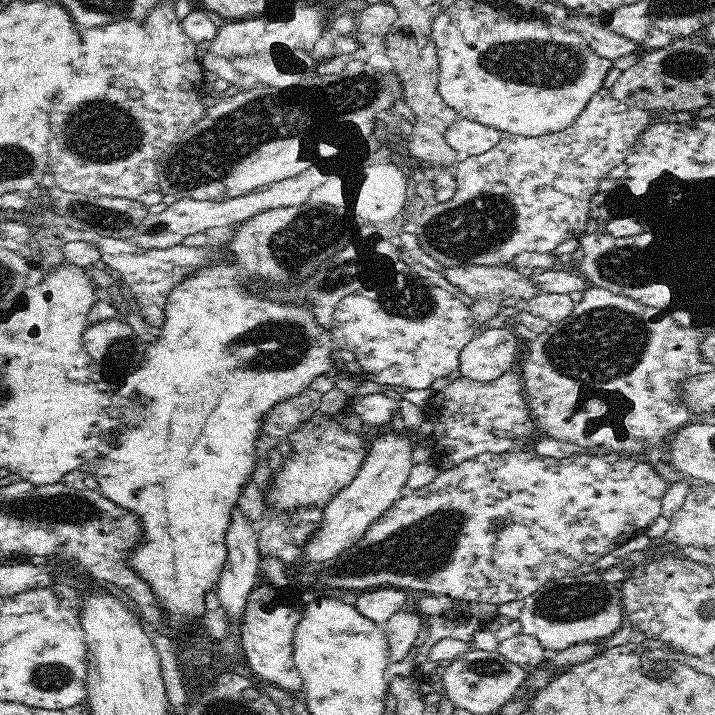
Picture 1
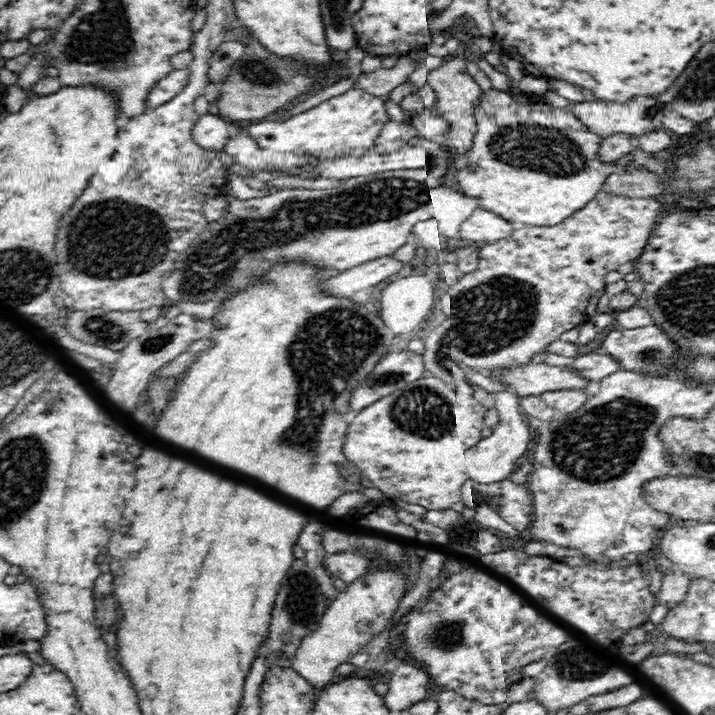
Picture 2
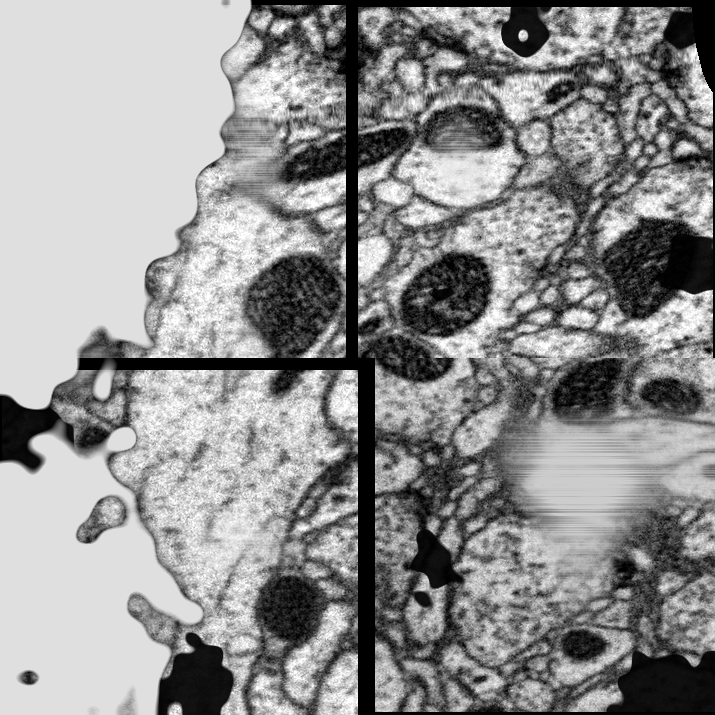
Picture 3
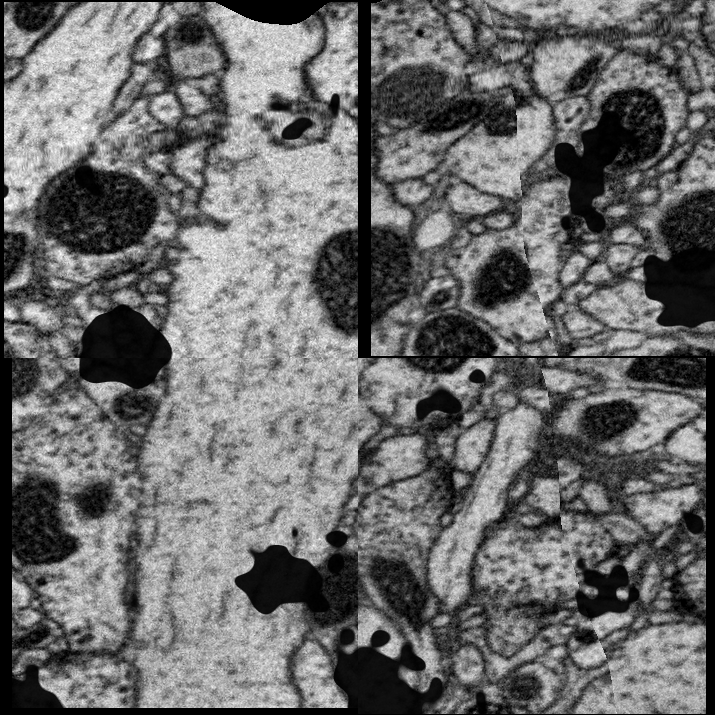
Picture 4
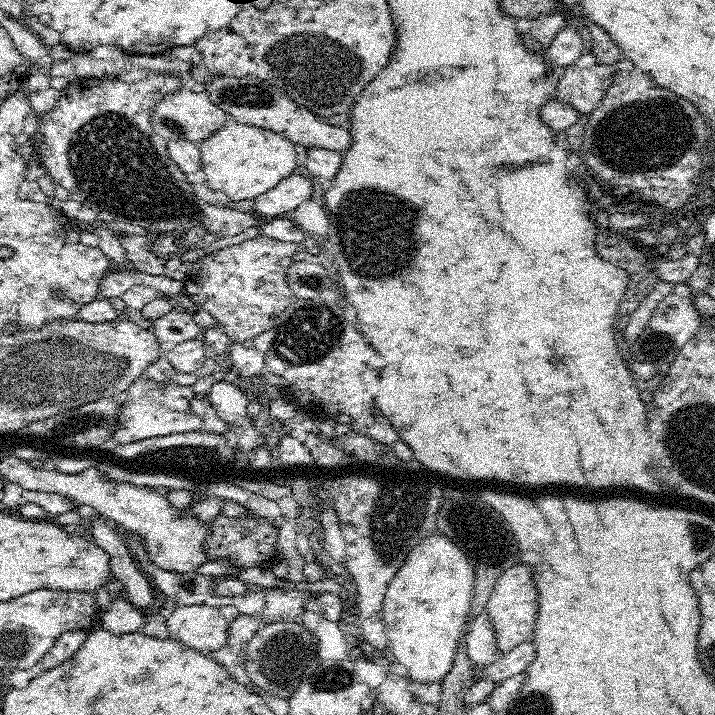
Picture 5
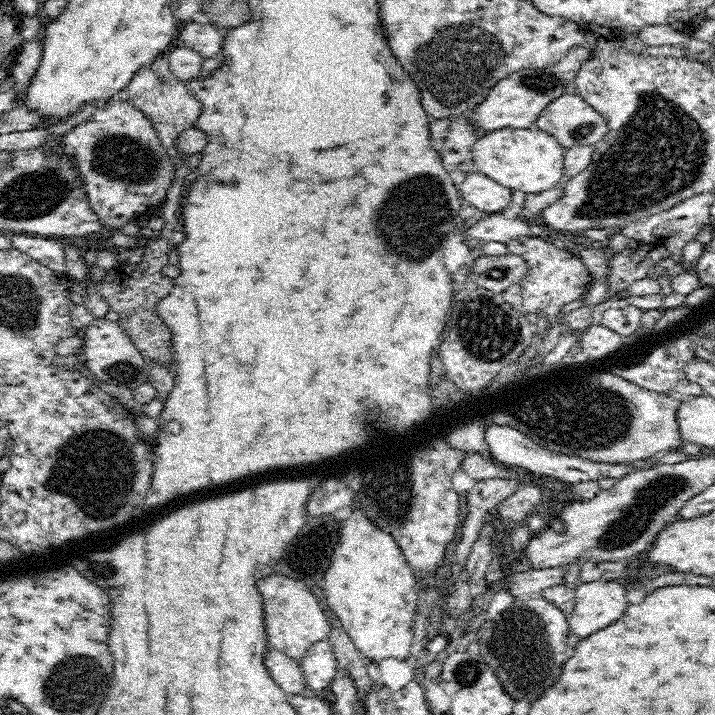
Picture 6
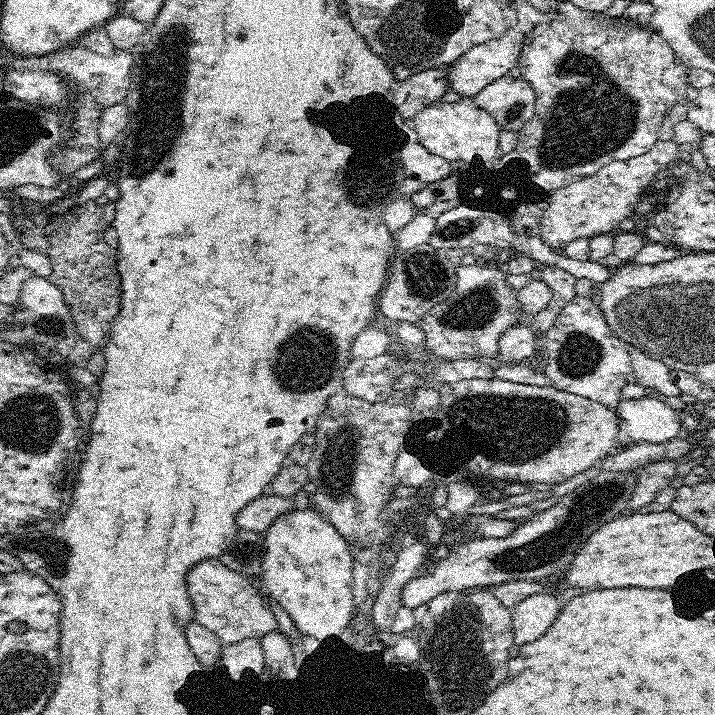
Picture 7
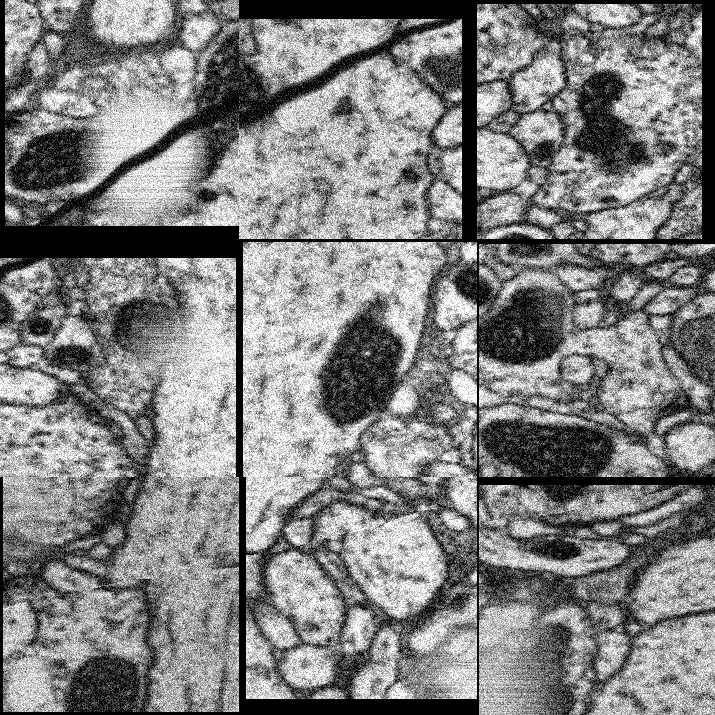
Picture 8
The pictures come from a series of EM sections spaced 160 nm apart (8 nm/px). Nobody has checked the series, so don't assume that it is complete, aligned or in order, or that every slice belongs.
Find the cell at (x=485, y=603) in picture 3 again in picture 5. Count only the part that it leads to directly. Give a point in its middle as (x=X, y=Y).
(x=252, y=542)

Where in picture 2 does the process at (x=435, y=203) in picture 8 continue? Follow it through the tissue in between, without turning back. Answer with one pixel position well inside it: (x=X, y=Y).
(x=484, y=227)

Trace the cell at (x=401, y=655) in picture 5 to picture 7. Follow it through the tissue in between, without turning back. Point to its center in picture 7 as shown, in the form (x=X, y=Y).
(x=307, y=566)

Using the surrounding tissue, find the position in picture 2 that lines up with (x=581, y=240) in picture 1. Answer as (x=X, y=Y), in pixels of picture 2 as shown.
(x=595, y=329)

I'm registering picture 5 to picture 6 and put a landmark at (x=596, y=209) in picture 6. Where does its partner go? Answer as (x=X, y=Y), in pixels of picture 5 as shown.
(x=183, y=215)

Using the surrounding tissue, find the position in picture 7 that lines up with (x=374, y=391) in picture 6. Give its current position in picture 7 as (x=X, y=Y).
(x=306, y=342)

